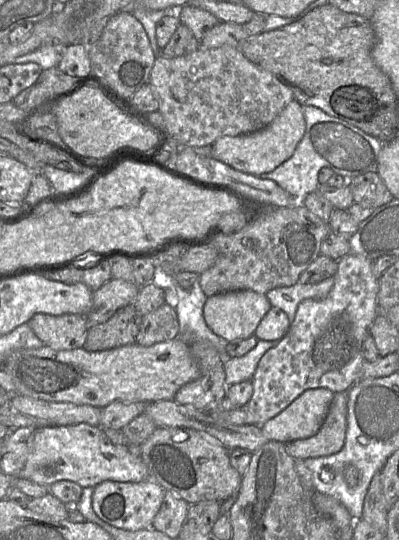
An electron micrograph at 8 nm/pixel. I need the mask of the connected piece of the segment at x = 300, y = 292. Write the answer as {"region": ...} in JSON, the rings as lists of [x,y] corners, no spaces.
{"region":[[[329,277],[319,283],[296,283],[289,287],[278,287],[265,295],[270,304],[286,312],[290,323],[293,322],[299,304],[305,299],[321,300],[328,296],[334,285],[334,277]]]}

